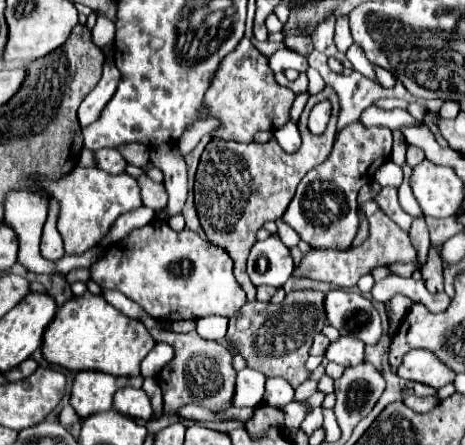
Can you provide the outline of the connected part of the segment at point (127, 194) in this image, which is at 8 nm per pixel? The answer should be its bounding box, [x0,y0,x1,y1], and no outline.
[44,166,142,254]

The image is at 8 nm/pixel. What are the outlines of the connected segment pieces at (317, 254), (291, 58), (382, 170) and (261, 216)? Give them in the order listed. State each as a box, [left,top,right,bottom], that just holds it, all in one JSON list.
[[294,200,416,288],[268,50,308,72],[374,162,402,188],[194,86,340,302]]

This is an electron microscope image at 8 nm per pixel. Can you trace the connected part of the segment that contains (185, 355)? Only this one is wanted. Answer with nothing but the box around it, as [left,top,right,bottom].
[148,328,236,414]

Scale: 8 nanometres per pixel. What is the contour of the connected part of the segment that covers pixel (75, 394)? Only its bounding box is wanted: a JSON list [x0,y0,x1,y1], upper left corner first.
[70,372,142,418]

